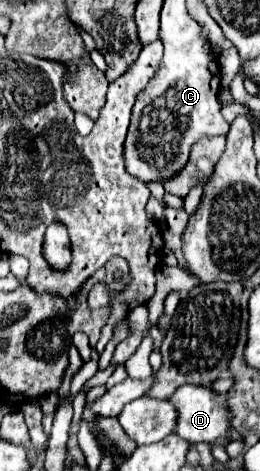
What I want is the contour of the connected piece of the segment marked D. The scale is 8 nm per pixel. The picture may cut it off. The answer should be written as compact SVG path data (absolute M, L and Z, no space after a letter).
M184 384L180 386L170 400L174 402L174 406L178 408L178 424L176 424L176 434L184 440L188 440L190 444L196 442L210 442L214 444L216 440L224 438L226 432L230 430L230 422L232 422L232 412L228 410L226 402L218 402L216 394L212 388L206 386L192 386L192 384Z

